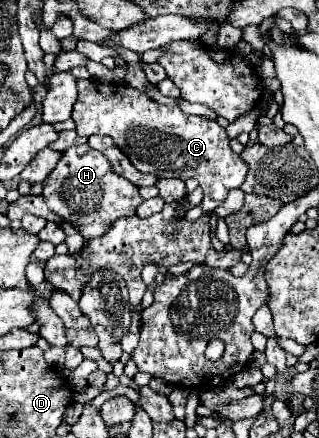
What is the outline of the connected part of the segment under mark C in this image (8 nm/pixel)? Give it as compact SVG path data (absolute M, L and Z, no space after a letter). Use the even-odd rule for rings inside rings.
M79 81L79 99L73 107L73 121L77 125L79 137L89 137L93 133L97 135L109 135L115 145L129 157L129 161L139 169L141 173L153 173L157 177L179 177L179 179L197 179L203 189L203 211L211 213L215 207L219 207L227 193L235 187L241 187L247 175L247 163L231 149L229 137L225 129L217 121L209 121L203 117L187 115L179 107L159 105L151 101L143 91L137 91L125 83L101 83L101 81Z

